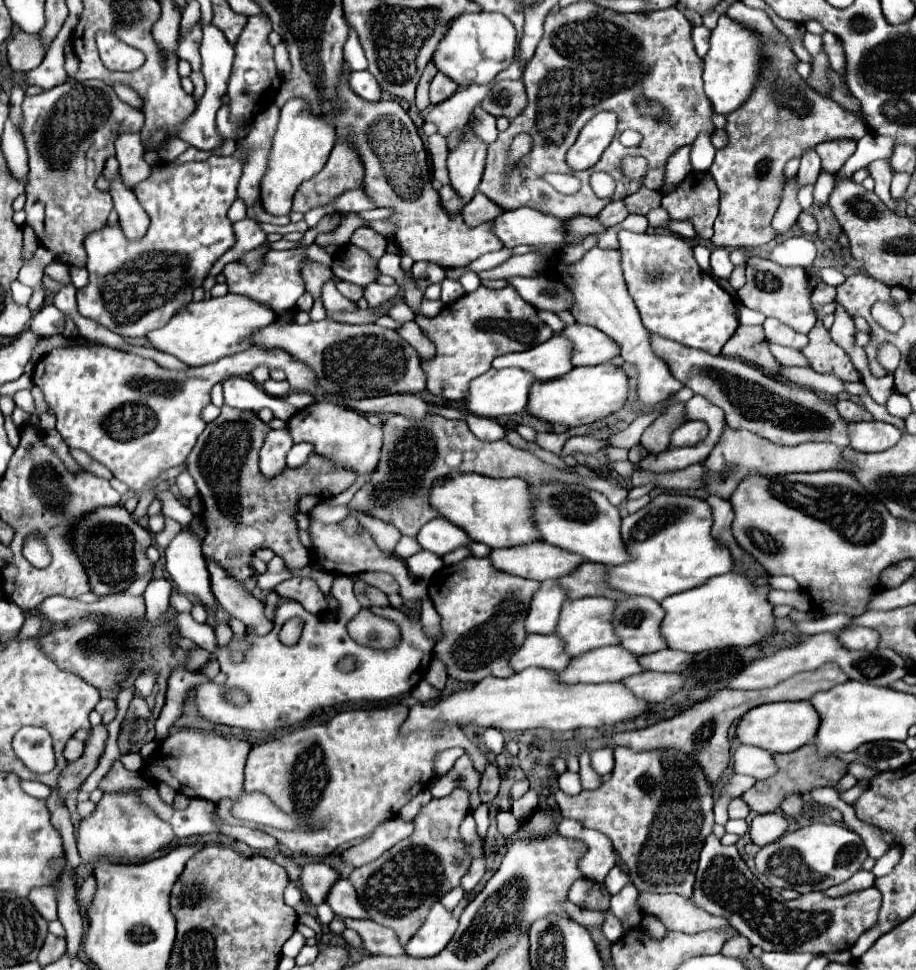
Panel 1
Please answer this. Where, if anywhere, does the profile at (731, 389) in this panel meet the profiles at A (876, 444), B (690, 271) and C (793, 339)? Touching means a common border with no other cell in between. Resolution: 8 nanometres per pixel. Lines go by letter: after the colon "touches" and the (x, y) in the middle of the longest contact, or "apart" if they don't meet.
A: touches (847, 435)
B: touches (683, 344)
C: apart

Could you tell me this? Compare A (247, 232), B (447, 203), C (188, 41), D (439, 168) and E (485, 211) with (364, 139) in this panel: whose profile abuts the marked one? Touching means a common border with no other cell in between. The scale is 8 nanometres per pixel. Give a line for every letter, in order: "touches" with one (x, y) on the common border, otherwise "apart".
A: apart
B: touches (443, 208)
C: apart
D: touches (428, 157)
E: touches (468, 225)

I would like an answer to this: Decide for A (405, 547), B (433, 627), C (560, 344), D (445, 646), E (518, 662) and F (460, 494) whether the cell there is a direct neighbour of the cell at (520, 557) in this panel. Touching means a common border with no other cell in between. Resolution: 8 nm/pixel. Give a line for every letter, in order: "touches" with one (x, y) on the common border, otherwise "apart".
A: apart
B: apart
C: apart
D: touches (511, 573)
E: apart
F: touches (515, 545)

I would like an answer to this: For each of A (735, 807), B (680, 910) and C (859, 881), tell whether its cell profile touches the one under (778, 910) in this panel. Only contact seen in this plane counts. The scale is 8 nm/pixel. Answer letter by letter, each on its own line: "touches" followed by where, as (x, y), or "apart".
A: apart
B: touches (709, 913)
C: touches (846, 893)

